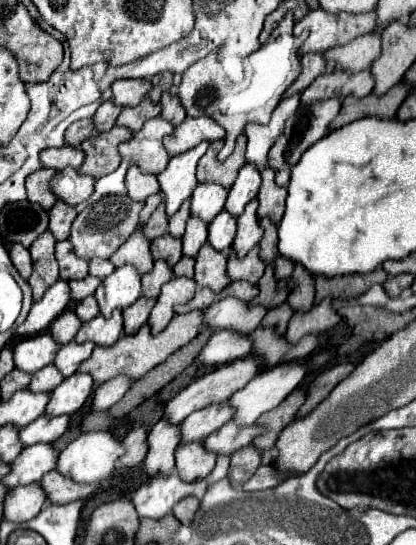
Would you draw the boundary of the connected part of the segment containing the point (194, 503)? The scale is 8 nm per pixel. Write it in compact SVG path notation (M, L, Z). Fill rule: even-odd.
M187 496L187 498L183 498L181 502L175 504L173 514L177 516L177 520L179 520L183 526L191 526L193 516L195 516L197 510L199 510L199 500L193 498L193 496Z

